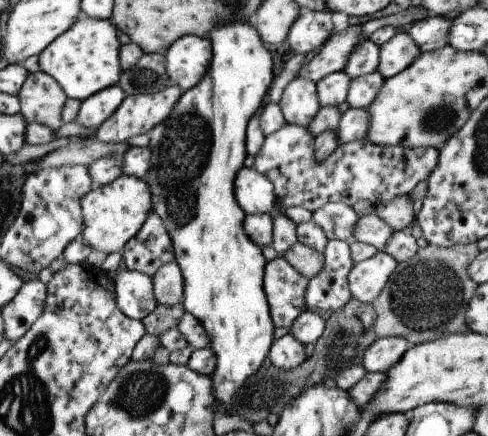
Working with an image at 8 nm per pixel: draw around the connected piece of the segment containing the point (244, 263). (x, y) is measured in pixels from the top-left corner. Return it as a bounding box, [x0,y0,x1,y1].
[143,20,273,415]

